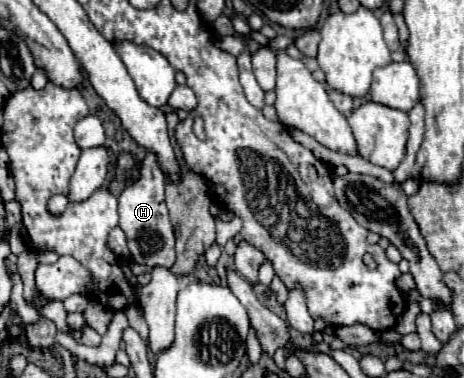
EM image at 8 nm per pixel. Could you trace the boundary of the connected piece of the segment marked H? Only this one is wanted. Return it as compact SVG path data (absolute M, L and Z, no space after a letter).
M148 153L140 167L140 177L134 183L128 183L126 189L118 197L118 215L120 215L120 229L126 233L128 249L136 263L144 265L158 265L158 263L174 263L174 229L168 217L168 207L164 201L164 187L166 177L160 171L156 157Z

